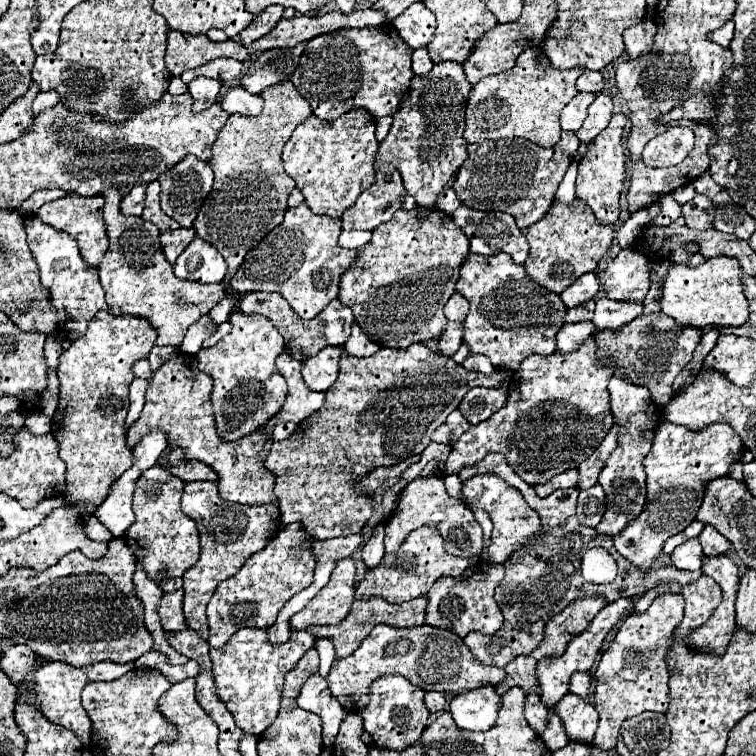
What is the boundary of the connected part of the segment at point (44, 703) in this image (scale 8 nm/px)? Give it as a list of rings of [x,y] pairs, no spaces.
[[[12,646],[4,652],[2,656],[2,670],[6,672],[6,676],[10,678],[10,682],[16,686],[16,690],[22,690],[22,686],[26,686],[26,690],[36,692],[34,696],[34,706],[46,716],[46,720],[50,720],[52,724],[58,724],[66,730],[72,730],[84,746],[90,744],[92,740],[92,724],[90,718],[86,716],[86,710],[80,704],[80,692],[88,682],[100,682],[100,680],[116,680],[118,676],[124,676],[126,672],[134,670],[134,662],[130,664],[114,664],[114,662],[98,662],[94,666],[86,666],[86,668],[74,668],[66,662],[52,662],[52,660],[44,660],[40,656],[36,656],[34,652],[30,652],[30,648],[26,646]]]

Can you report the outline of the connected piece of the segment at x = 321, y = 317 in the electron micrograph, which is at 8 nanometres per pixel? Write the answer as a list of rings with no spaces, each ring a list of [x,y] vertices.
[[[266,292],[244,294],[240,304],[238,304],[238,310],[242,314],[260,314],[260,316],[268,318],[276,326],[276,330],[282,334],[290,354],[300,362],[316,356],[326,346],[344,346],[348,336],[350,336],[350,328],[354,324],[352,310],[348,306],[340,304],[338,300],[332,300],[328,304],[328,308],[322,310],[314,320],[302,320],[300,316],[296,316],[296,312],[290,308],[290,304],[286,304],[286,300],[282,296],[270,294],[270,292],[268,294]]]

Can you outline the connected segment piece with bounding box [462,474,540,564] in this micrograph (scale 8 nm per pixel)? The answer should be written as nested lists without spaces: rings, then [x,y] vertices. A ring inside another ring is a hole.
[[[476,476],[470,478],[464,488],[462,488],[464,496],[478,508],[484,508],[494,524],[492,536],[490,536],[490,544],[484,548],[482,558],[488,562],[496,562],[502,564],[516,548],[524,546],[532,536],[536,536],[540,532],[540,520],[538,514],[522,500],[520,492],[516,492],[516,488],[510,488],[510,484],[506,484],[504,480],[498,480],[496,476]]]

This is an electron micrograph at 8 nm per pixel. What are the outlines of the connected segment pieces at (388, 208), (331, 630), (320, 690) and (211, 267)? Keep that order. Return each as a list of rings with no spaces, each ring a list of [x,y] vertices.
[[[382,164],[376,178],[378,180],[358,196],[358,202],[342,214],[342,230],[374,230],[378,224],[388,222],[396,210],[416,206],[392,164]]]
[[[426,596],[418,598],[418,600],[410,600],[406,604],[386,604],[384,600],[354,600],[352,604],[352,610],[348,612],[348,616],[334,624],[334,626],[314,626],[314,628],[306,628],[306,632],[310,632],[312,636],[318,638],[328,638],[334,642],[334,648],[336,648],[336,658],[346,658],[350,656],[358,646],[360,642],[372,632],[372,628],[376,624],[388,624],[388,626],[394,626],[394,628],[412,628],[412,626],[422,626],[424,624],[424,614],[426,614]]]
[[[320,674],[310,676],[310,680],[302,686],[302,692],[298,696],[298,706],[322,718],[324,746],[332,746],[348,710],[344,710],[342,704],[334,700],[334,696],[326,686],[326,680]]]
[[[194,238],[178,256],[174,274],[182,280],[196,280],[202,284],[222,282],[226,274],[226,262],[212,244],[204,242],[202,238]]]

